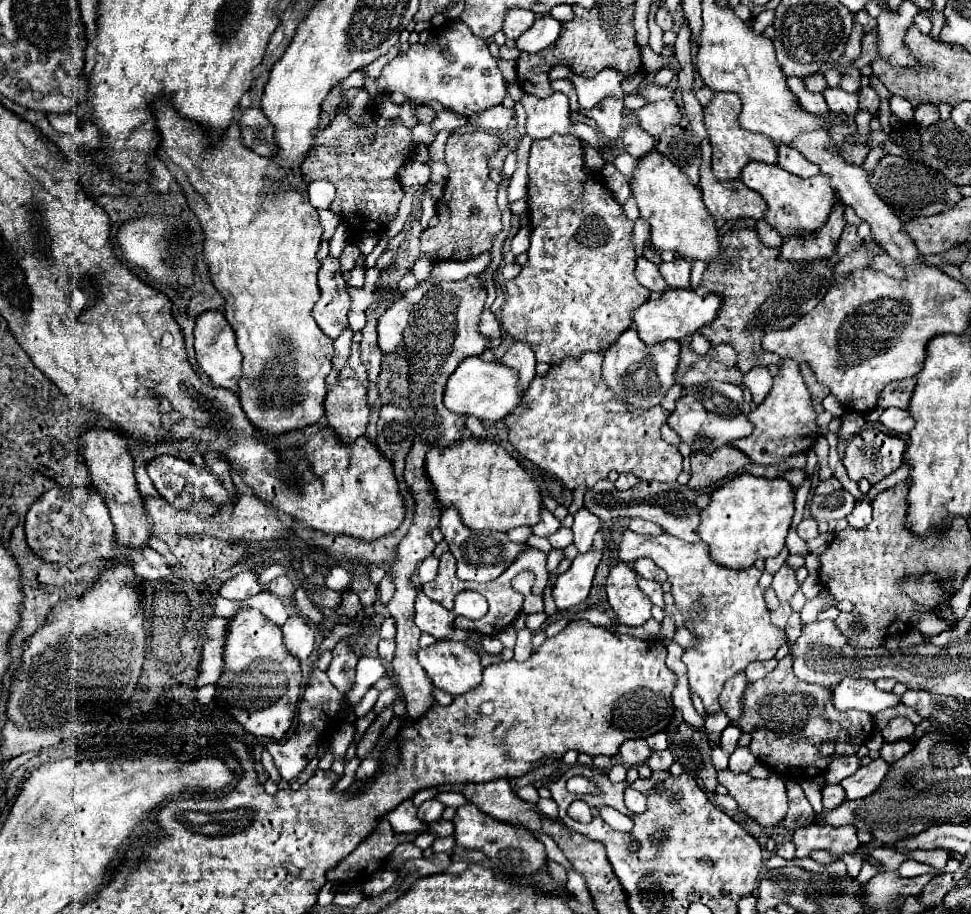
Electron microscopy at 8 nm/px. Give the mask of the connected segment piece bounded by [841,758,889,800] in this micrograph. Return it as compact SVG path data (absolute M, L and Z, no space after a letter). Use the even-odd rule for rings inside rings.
M877 758L869 766L863 766L855 774L847 776L841 782L841 786L847 792L847 800L859 800L859 798L865 798L871 792L875 792L875 788L883 782L887 772L889 772L889 764L881 758Z

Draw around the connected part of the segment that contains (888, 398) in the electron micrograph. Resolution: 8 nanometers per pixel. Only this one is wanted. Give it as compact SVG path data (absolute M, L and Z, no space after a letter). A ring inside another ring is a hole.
M905 378L905 380L897 380L897 382L889 382L881 396L879 396L879 406L881 408L903 408L907 410L909 406L909 398L915 390L915 378Z

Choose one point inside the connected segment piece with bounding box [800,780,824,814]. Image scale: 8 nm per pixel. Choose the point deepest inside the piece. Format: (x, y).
(812, 791)

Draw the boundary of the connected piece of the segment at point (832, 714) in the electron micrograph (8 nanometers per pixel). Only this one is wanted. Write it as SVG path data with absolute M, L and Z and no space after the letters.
M785 656L777 664L775 672L769 672L765 678L747 684L745 694L743 694L743 712L737 720L731 720L731 724L737 724L741 732L749 732L753 736L749 750L761 762L765 762L765 766L769 766L775 774L783 776L785 780L803 780L803 778L821 776L831 762L831 758L819 756L819 748L823 742L833 740L837 744L835 754L849 756L849 754L855 754L867 742L867 738L873 734L873 716L871 714L859 712L859 710L837 712L835 706L831 704L831 688L823 688L819 684L809 684L809 682L799 680L791 668L791 656Z

